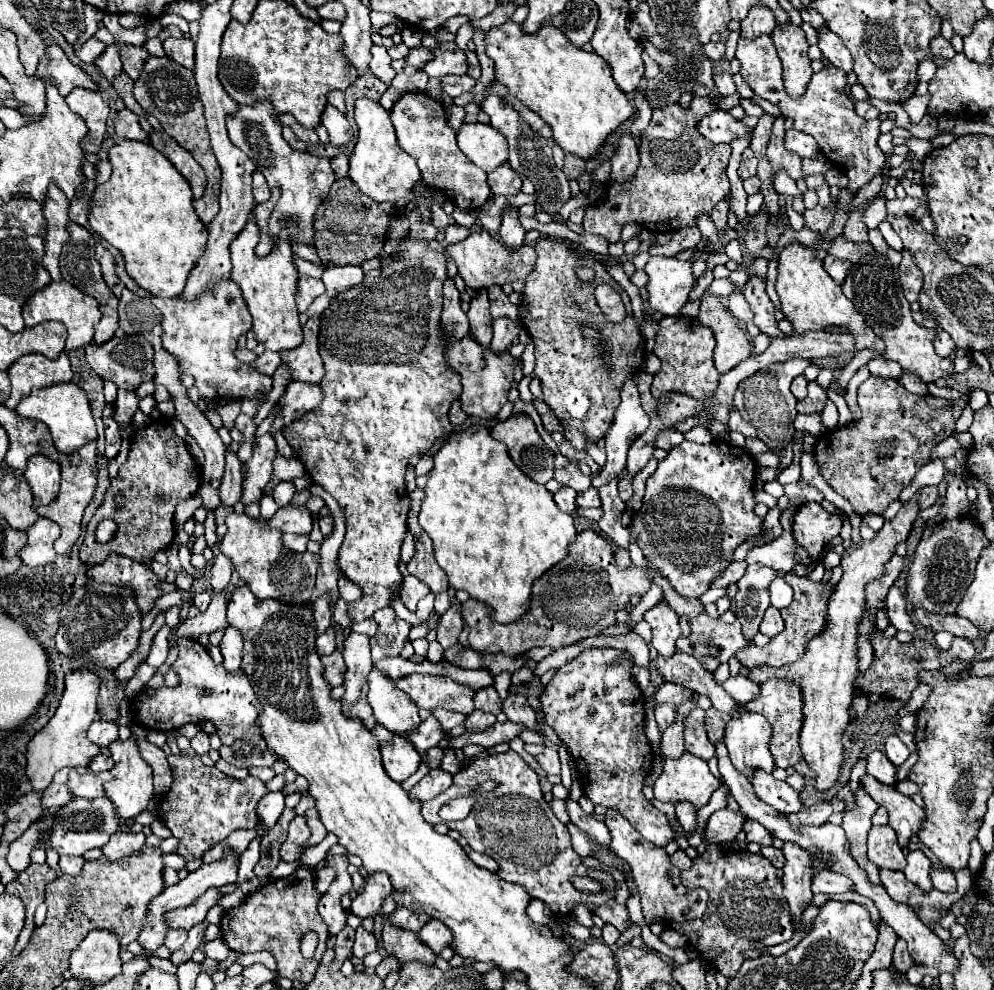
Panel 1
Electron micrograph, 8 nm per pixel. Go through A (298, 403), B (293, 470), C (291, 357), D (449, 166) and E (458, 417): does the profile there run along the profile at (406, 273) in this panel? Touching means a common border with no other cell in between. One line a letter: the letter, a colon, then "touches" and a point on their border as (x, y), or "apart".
A: touches (309, 410)
B: touches (302, 464)
C: touches (319, 349)
D: apart
E: touches (448, 413)

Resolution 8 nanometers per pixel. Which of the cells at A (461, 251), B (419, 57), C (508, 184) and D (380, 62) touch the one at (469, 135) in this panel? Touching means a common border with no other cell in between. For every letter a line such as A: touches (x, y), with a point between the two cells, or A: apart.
A: apart
B: apart
C: touches (497, 166)
D: apart

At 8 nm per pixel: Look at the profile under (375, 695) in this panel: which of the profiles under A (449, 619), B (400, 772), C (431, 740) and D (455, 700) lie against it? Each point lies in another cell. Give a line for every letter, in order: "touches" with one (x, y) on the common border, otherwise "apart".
A: apart
B: touches (389, 731)
C: touches (415, 730)
D: touches (406, 694)

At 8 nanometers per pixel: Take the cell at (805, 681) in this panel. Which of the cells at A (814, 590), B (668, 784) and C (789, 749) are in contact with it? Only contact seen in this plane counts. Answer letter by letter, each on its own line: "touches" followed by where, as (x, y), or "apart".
A: touches (808, 641)
B: apart
C: touches (801, 707)

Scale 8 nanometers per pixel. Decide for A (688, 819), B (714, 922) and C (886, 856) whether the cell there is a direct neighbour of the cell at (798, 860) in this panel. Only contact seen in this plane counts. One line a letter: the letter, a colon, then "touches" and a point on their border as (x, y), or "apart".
A: apart
B: touches (786, 901)
C: apart

